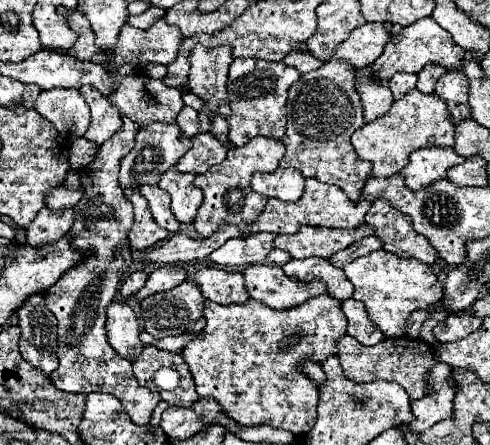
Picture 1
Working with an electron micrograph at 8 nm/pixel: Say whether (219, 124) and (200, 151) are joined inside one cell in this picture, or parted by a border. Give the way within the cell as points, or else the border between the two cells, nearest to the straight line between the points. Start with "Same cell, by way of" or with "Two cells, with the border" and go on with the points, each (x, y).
Two cells, with the border (210, 132), (213, 133), (213, 135), (216, 135), (217, 139), (220, 139), (224, 144), (229, 143)

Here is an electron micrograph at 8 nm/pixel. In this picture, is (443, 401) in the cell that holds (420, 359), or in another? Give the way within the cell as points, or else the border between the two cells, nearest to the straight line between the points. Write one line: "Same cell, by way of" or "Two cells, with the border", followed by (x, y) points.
Two cells, with the border (412, 401), (422, 399), (428, 393), (427, 379), (429, 378), (429, 371), (433, 368), (433, 365), (436, 365), (438, 362)

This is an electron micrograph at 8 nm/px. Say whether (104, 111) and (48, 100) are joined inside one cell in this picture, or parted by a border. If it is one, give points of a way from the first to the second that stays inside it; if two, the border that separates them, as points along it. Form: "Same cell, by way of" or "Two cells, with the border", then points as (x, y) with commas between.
Two cells, with the border (79, 90), (82, 93), (82, 96), (85, 98), (85, 101), (89, 106), (91, 114), (89, 130), (87, 131), (87, 133), (85, 133), (85, 136)

